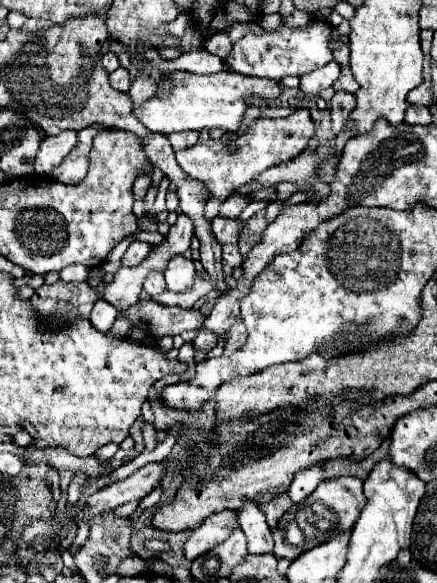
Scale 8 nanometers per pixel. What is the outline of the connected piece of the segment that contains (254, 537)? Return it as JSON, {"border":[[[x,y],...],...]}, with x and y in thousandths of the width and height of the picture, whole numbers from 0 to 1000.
{"border":[[[565,859],[551,873],[542,873],[547,904],[565,921],[570,949],[620,949],[625,945],[625,918],[606,894],[606,880],[579,859]]]}

